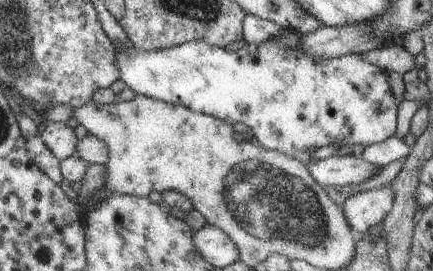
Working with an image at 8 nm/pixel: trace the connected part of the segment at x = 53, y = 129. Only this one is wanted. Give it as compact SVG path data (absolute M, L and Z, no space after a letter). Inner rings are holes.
M49 121L41 137L57 159L62 160L76 153L77 135L65 121Z

